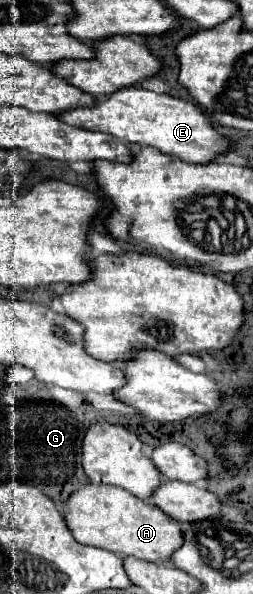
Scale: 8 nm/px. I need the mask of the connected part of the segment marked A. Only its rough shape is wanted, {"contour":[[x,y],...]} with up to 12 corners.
{"contour":[[110,485],[68,499],[78,543],[170,563],[178,521]]}

